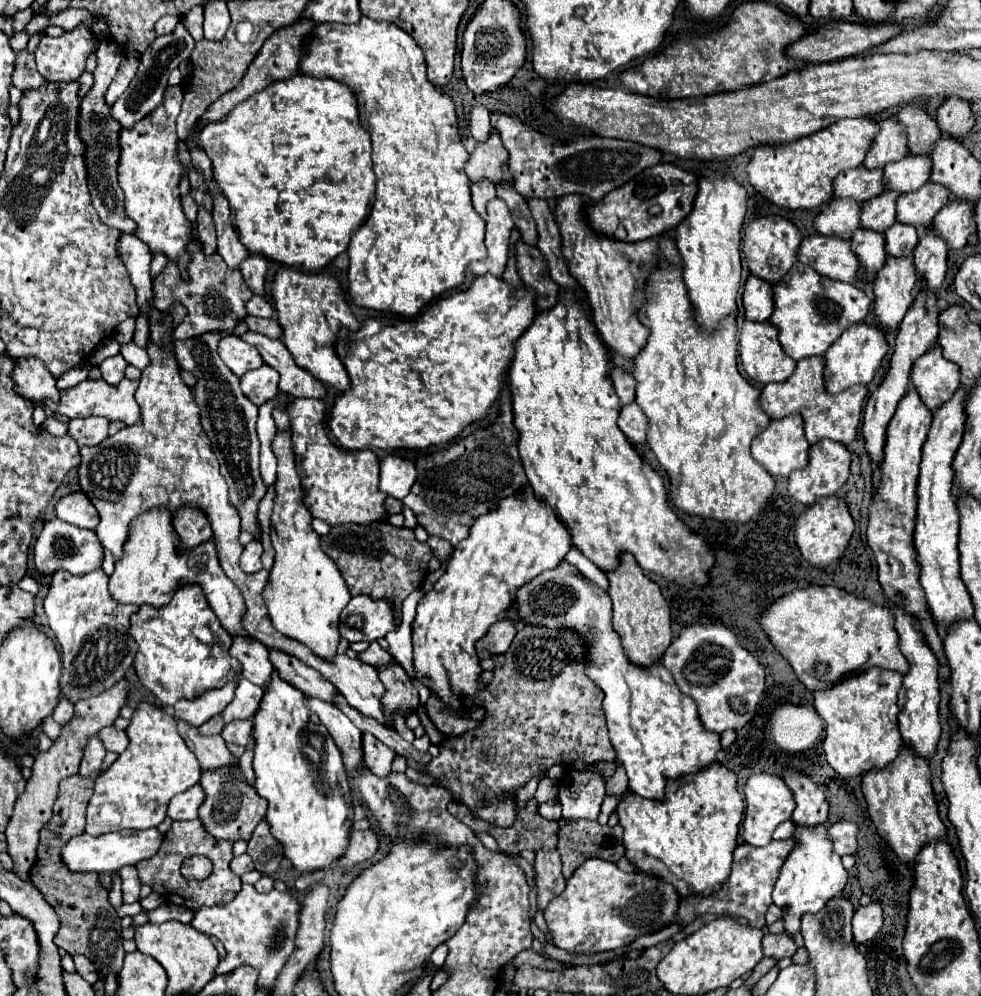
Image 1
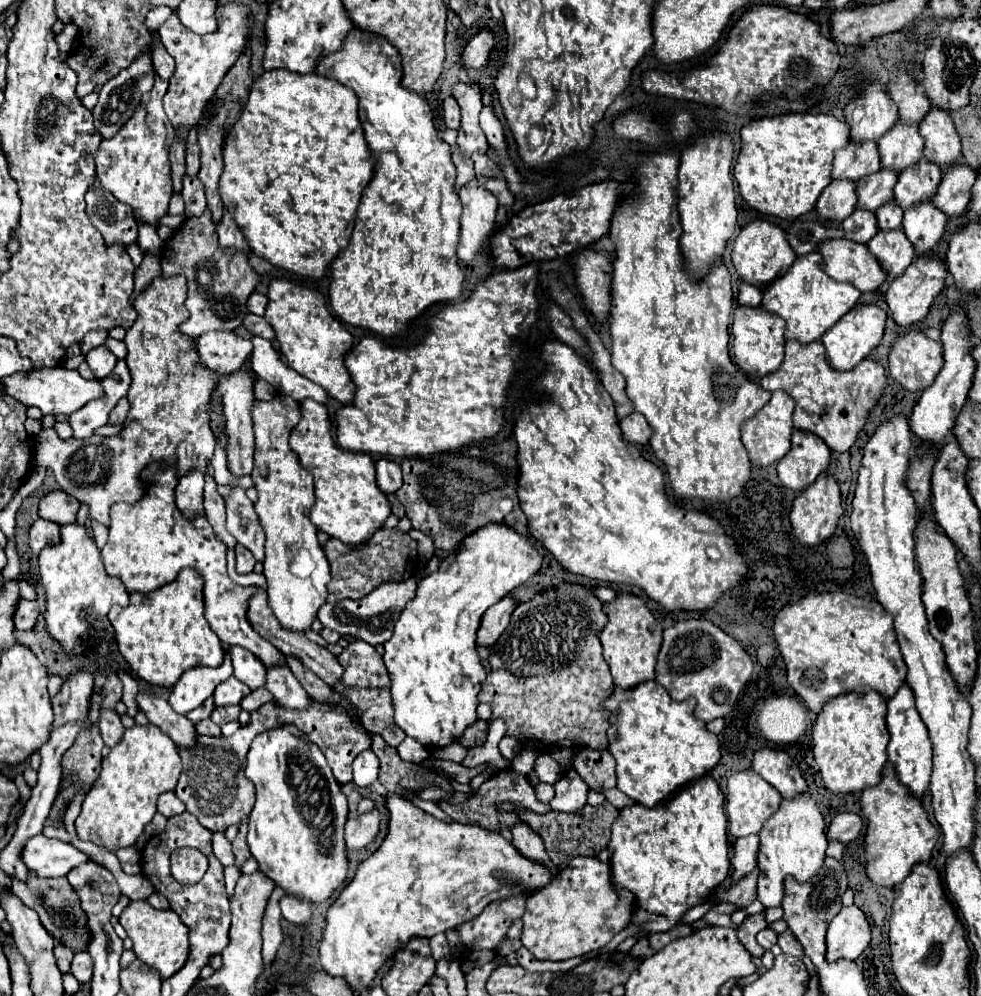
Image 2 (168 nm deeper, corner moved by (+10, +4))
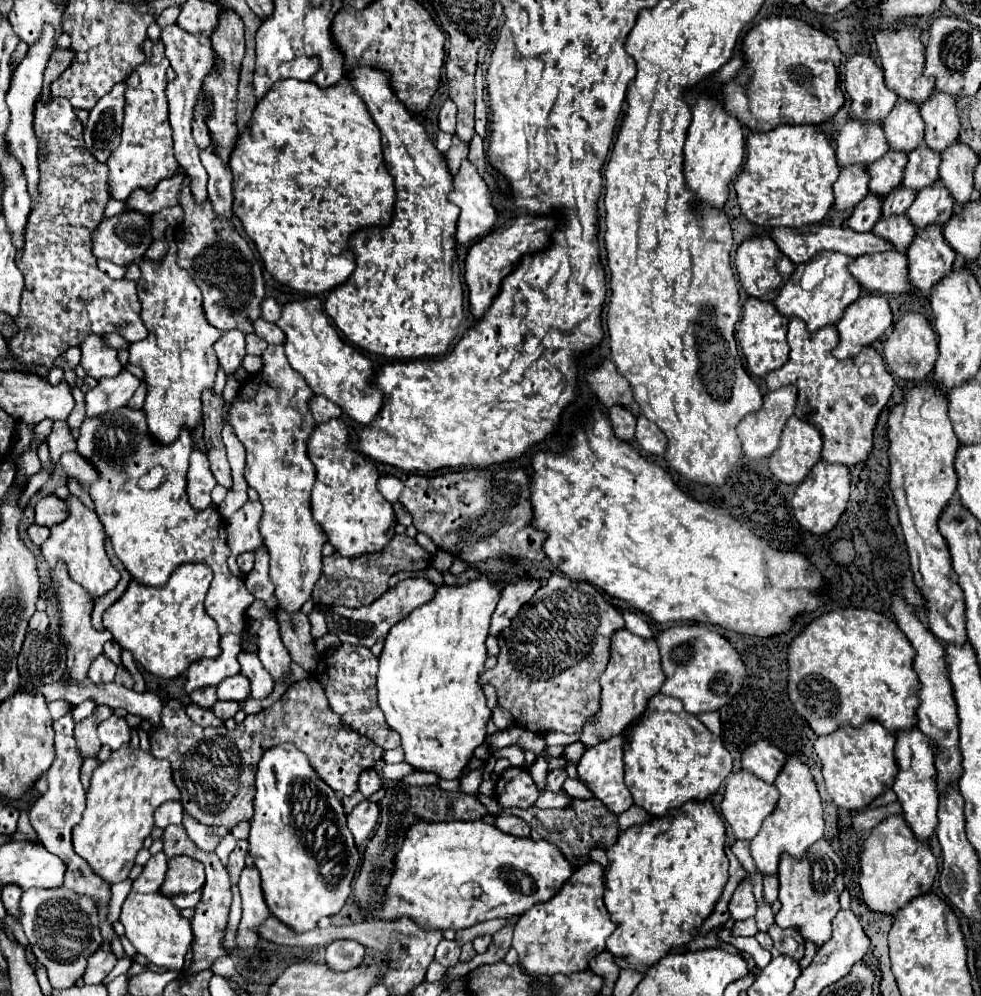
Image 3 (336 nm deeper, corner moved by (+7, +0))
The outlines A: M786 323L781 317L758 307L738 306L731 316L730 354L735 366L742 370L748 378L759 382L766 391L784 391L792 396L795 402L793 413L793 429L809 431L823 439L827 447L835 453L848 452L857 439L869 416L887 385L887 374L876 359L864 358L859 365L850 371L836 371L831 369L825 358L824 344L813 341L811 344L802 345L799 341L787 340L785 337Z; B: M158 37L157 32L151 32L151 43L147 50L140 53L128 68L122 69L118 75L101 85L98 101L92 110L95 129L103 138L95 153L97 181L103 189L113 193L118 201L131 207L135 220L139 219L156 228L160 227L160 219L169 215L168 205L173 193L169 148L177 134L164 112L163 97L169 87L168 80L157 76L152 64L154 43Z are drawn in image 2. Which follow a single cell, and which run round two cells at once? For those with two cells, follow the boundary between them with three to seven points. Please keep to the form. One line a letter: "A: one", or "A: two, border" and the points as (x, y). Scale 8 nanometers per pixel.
A: two, border (787, 340), (784, 346), (784, 356), (778, 368), (765, 374), (758, 381)
B: two, border (156, 75), (153, 86), (141, 98), (132, 114), (111, 136), (103, 139)

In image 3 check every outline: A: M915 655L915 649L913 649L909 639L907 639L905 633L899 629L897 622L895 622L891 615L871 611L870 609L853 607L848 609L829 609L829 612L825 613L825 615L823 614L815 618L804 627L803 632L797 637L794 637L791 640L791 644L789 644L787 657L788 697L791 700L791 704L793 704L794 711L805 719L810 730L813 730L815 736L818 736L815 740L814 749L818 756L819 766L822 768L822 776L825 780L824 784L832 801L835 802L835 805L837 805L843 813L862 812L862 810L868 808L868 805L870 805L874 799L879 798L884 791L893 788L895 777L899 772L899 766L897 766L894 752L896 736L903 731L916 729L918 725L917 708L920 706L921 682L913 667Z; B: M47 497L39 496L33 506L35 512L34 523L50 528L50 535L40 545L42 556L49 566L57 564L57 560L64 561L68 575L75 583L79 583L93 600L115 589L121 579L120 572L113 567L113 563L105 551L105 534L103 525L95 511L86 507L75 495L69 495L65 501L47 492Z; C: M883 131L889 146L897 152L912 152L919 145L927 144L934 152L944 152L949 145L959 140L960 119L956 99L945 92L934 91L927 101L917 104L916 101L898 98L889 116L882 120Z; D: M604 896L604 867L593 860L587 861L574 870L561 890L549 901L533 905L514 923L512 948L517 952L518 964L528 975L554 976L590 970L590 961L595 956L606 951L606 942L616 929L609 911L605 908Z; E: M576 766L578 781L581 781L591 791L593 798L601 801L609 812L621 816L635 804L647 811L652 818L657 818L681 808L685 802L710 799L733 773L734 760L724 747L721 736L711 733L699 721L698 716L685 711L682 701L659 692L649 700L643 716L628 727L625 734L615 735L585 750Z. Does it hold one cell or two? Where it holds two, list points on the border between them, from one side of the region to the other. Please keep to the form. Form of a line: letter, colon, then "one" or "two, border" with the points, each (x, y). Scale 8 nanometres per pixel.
A: two, border (896, 735), (877, 720), (871, 719), (857, 727), (845, 724), (828, 734), (818, 737)
B: two, border (65, 501), (68, 514), (62, 521), (57, 522), (50, 528)
C: two, border (920, 104), (919, 111), (924, 124), (923, 140), (925, 143)
D: one
E: two, border (625, 734), (622, 758), (623, 781), (634, 803)

